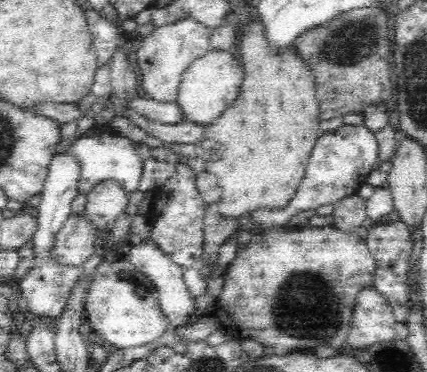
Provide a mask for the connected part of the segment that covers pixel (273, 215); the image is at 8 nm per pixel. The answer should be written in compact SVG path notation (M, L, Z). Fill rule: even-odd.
M341 124L339 128L328 130L317 139L311 156L307 162L306 173L300 190L289 206L281 212L257 212L252 219L263 226L277 228L285 225L299 212L316 210L325 205L335 205L339 200L358 193L367 180L367 176L374 169L377 158L378 144L375 133L365 125L354 126Z

